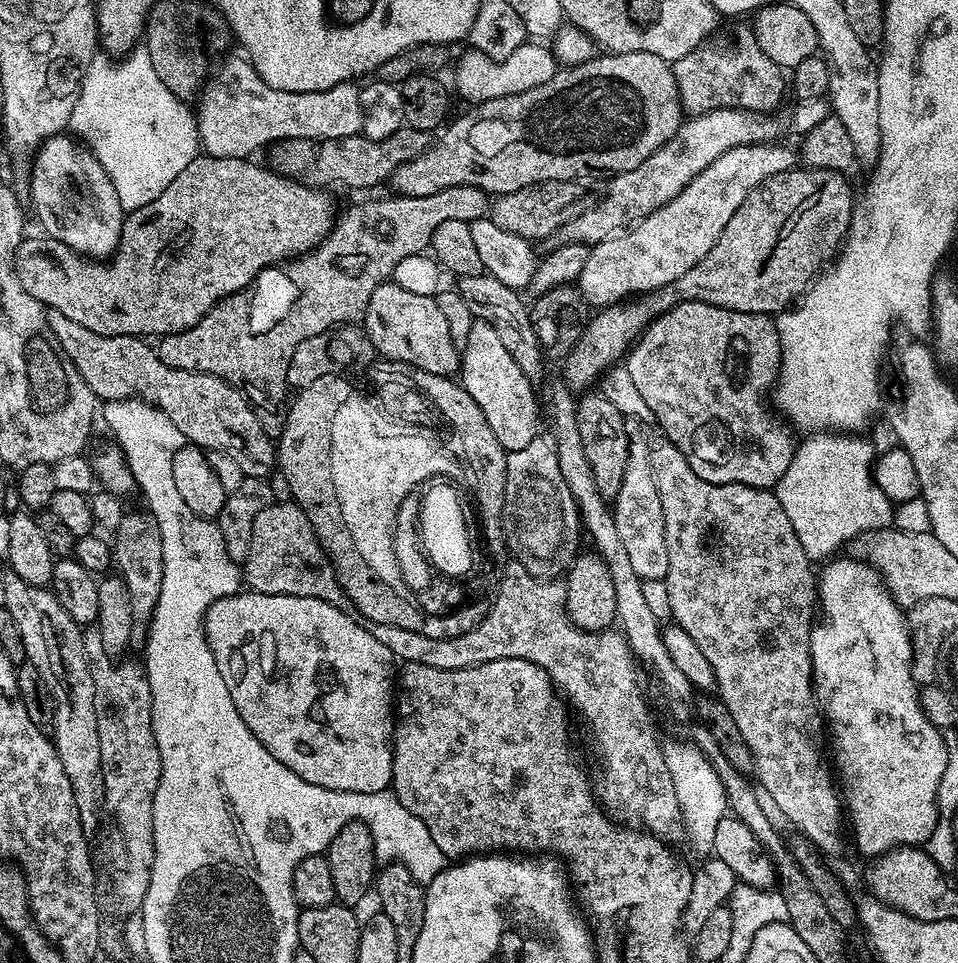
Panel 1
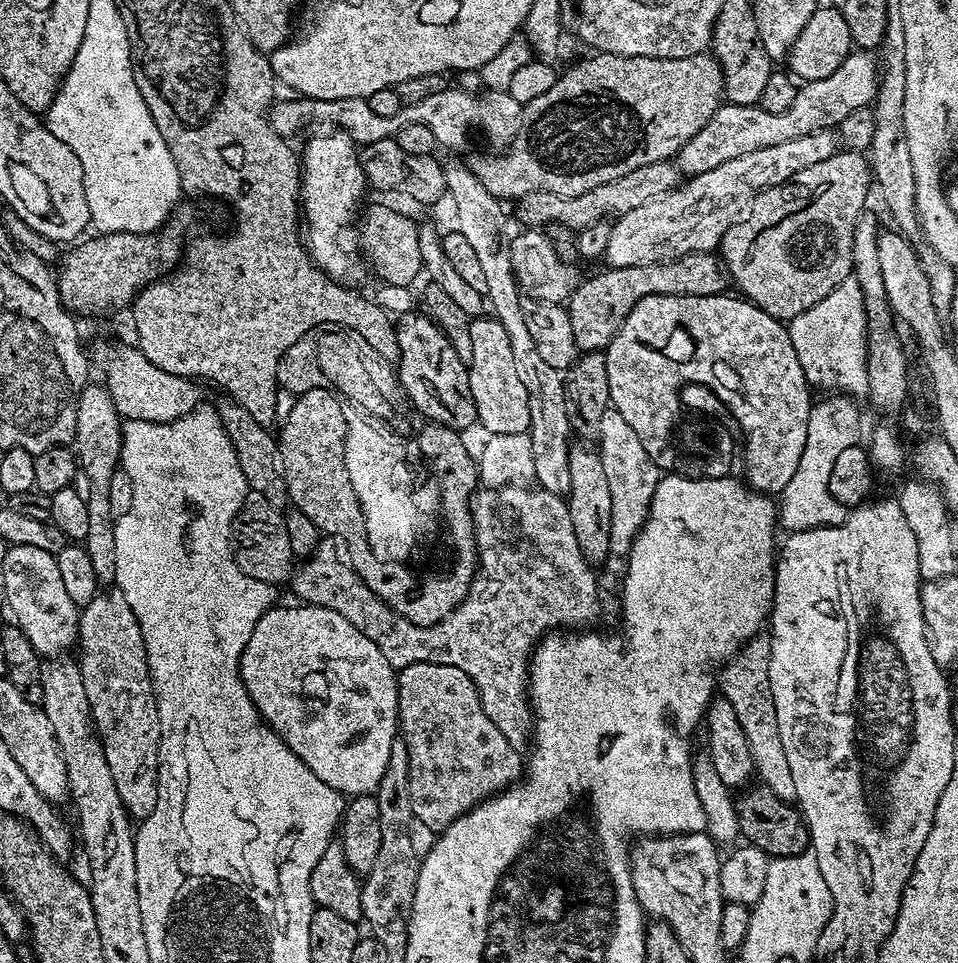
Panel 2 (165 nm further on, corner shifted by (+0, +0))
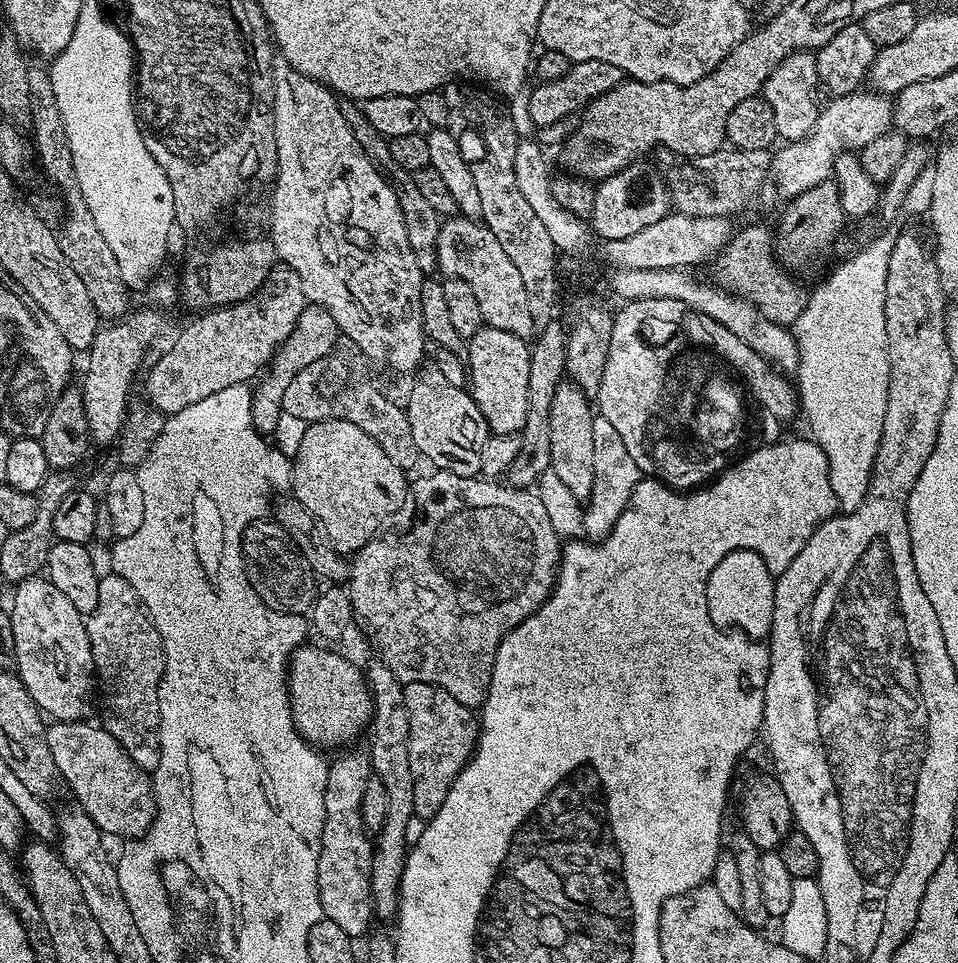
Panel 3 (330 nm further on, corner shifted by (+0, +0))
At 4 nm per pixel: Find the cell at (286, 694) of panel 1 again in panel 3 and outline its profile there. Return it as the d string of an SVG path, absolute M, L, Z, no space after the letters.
M301 646L288 661L288 705L298 734L317 749L340 750L372 722L372 695L361 665L327 647Z

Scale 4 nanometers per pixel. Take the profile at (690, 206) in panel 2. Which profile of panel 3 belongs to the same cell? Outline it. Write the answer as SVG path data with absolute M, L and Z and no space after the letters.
M857 90L845 96L832 96L829 104L821 107L816 124L805 140L785 143L775 149L772 168L776 171L776 184L784 198L791 198L826 182L832 176L834 162L843 152L870 146L874 138L889 131L892 125L892 100L875 91Z

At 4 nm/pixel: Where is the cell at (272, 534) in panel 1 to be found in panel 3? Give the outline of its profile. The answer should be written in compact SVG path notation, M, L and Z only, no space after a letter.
M432 470L429 473L429 476L422 477L417 484L415 481L410 488L411 499L414 504L416 500L416 508L421 512L421 516L413 522L412 529L405 536L382 537L381 535L379 538L369 540L363 548L357 549L350 560L346 591L352 603L352 613L356 616L356 623L363 628L364 635L370 641L375 655L383 660L386 666L390 666L390 670L394 670L401 684L414 682L433 684L446 690L446 694L458 698L458 702L476 710L488 697L490 674L502 638L507 632L526 622L530 614L537 612L548 601L548 596L556 585L556 573L560 570L562 537L555 532L553 523L550 522L549 515L546 514L546 509L535 491L513 488L507 482L501 482L496 478L481 478L479 475L459 476L453 472L439 470Z

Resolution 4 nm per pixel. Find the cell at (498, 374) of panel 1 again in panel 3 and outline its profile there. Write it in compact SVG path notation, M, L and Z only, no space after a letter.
M481 326L467 341L466 365L472 375L470 391L482 418L486 418L489 433L515 436L524 429L526 402L530 390L530 348L523 339L506 330Z

